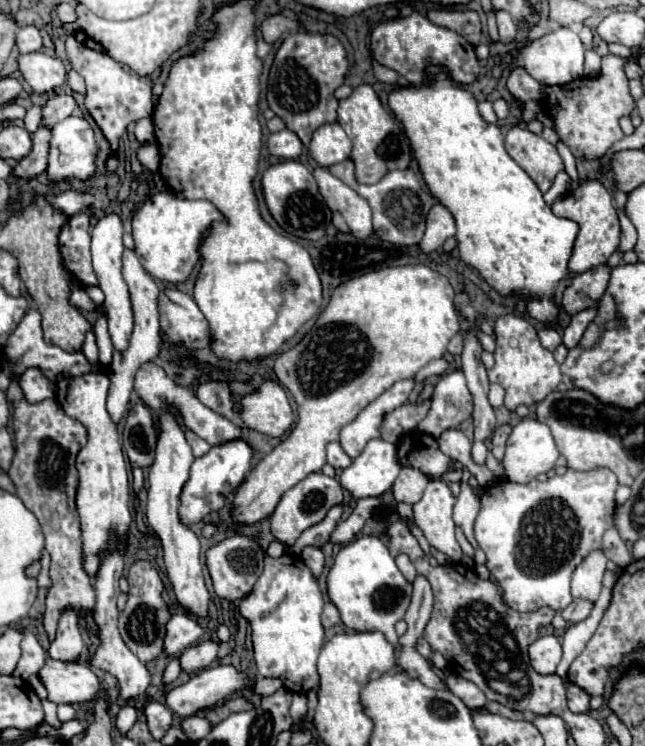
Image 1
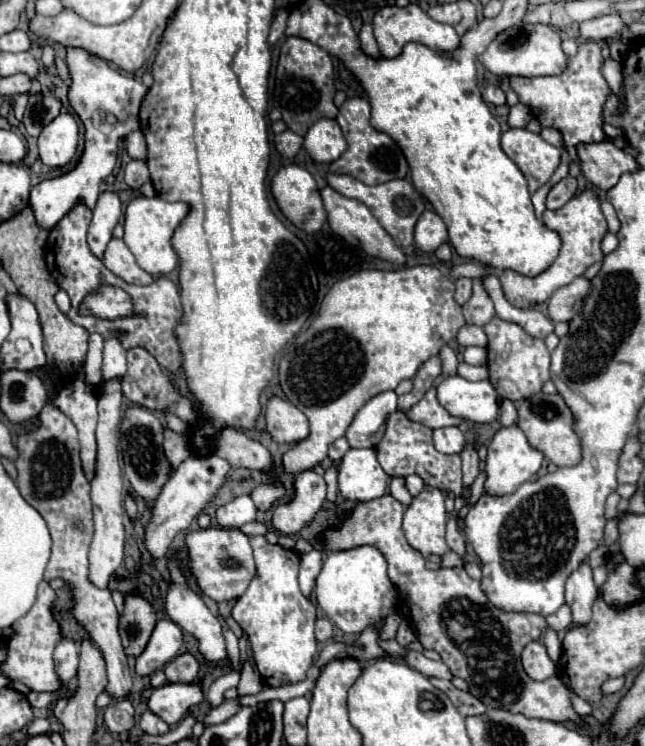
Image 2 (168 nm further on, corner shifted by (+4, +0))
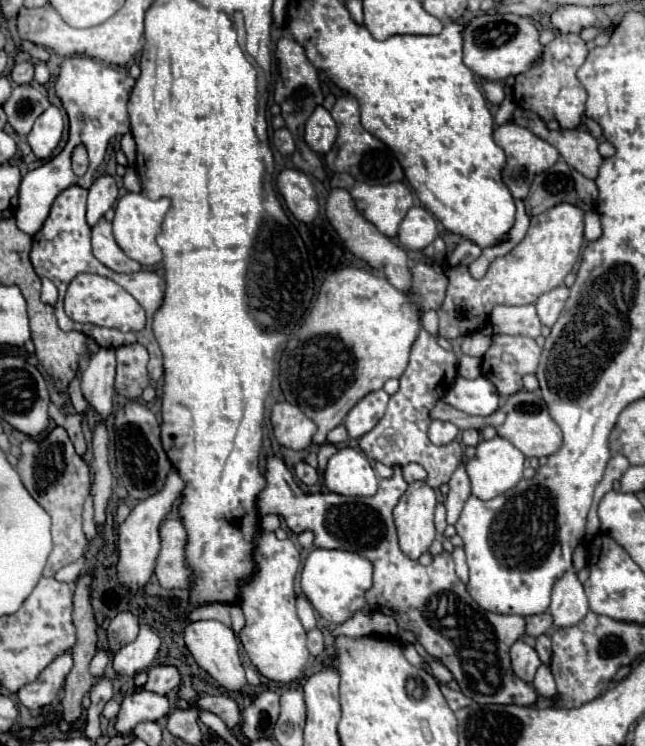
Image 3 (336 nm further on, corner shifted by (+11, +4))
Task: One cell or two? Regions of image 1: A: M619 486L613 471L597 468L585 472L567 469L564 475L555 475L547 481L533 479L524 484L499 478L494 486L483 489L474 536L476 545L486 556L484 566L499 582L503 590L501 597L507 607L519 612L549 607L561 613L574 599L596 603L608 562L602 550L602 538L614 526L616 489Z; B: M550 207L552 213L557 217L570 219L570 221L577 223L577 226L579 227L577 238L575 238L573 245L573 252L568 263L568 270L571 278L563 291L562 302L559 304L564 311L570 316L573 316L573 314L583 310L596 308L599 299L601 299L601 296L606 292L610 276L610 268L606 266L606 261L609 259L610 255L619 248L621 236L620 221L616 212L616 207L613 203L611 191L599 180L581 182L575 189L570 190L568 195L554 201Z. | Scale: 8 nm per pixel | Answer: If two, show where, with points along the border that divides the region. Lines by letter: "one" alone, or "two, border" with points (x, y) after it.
A: two, border (601, 550), (593, 550), (574, 569), (569, 583), (570, 594), (574, 598)
B: two, border (605, 264), (592, 266), (571, 277)

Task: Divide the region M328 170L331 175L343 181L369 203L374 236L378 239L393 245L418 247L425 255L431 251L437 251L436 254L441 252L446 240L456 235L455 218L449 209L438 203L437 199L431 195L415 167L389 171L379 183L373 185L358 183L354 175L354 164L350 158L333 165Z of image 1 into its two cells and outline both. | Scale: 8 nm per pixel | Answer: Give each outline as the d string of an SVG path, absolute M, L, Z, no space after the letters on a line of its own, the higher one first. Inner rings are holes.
M350 158L333 165L328 170L331 175L343 181L345 185L351 187L369 203L372 211L374 236L393 243L393 245L418 246L425 232L427 214L429 214L433 204L438 202L422 182L415 167L389 171L379 183L373 185L358 183L354 175L354 164Z
M435 203L427 214L425 232L417 247L423 255L431 251L437 251L437 254L441 252L446 240L454 235L456 235L455 218L443 204Z

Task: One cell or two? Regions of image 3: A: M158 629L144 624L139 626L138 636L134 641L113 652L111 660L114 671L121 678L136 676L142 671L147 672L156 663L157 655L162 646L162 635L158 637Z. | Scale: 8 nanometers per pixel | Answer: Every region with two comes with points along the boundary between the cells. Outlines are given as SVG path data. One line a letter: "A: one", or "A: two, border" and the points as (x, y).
A: one

